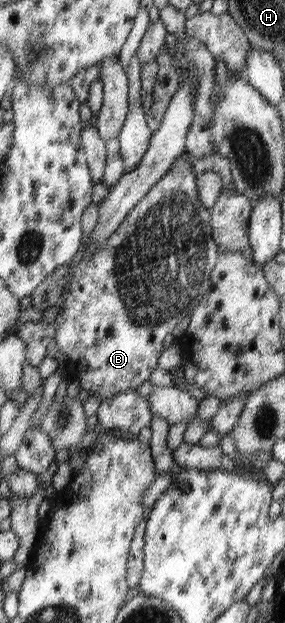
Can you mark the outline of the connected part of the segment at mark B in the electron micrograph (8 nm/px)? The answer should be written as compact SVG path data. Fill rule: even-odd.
M187 151L175 159L171 170L119 224L105 245L89 258L83 255L73 270L72 281L67 284L69 292L63 300L63 311L54 321L26 321L18 327L16 336L26 342L26 360L33 367L39 368L39 363L49 356L47 349L57 346L76 363L81 387L101 399L137 390L139 384L149 380L159 363L161 342L201 302L222 251L210 228L210 210L200 201L197 175L191 167L194 159Z

